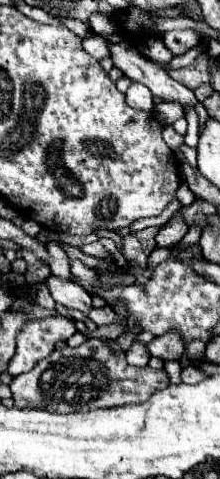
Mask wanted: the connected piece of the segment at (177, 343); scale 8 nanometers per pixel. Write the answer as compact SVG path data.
M170 332L164 338L154 338L152 342L146 344L150 356L156 356L160 360L180 360L180 356L184 354L184 342L180 340L178 332Z

